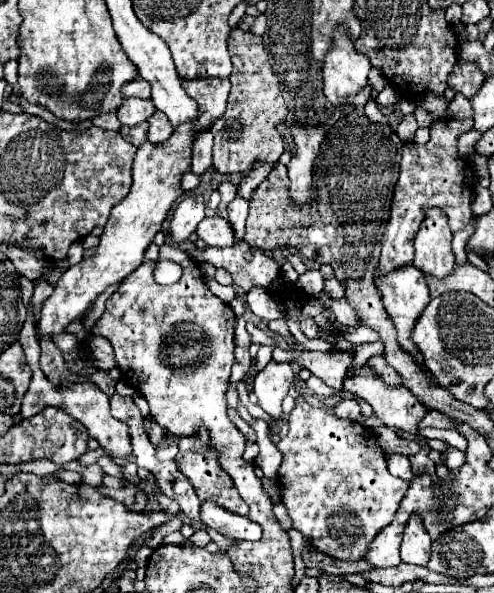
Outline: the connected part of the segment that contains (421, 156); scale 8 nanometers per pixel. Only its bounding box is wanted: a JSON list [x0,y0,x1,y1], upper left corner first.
[380,117,474,273]

